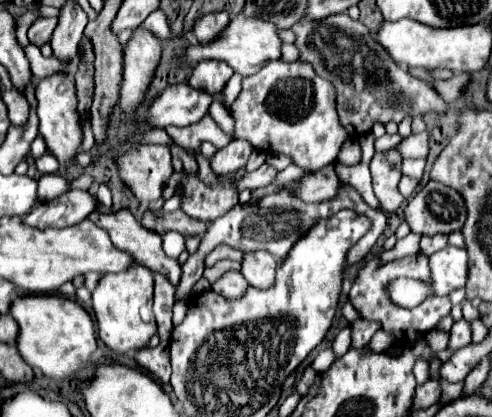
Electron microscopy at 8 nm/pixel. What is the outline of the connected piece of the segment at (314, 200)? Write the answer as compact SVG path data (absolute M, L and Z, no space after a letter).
M332 162L320 170L306 172L296 182L292 194L306 204L320 204L324 200L332 200L338 194L338 190L344 186L344 182L336 174L336 164L338 162Z

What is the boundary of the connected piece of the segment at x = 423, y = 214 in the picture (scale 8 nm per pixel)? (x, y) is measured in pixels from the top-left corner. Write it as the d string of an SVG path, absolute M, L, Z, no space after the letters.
M430 180L408 200L404 220L418 234L450 234L464 226L464 200L452 188Z

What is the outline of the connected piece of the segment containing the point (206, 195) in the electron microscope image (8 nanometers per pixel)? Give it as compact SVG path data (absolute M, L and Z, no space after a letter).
M184 174L180 190L180 208L196 220L216 220L238 204L238 190L234 182L204 184L198 174Z

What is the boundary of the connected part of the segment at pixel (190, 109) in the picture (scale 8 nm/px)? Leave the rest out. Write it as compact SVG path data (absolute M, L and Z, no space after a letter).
M190 84L166 86L148 106L146 124L152 128L190 126L208 112L212 96Z

